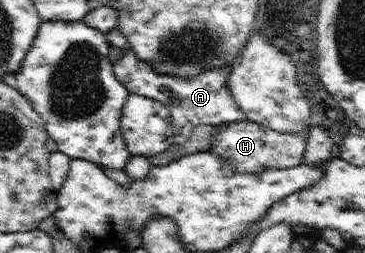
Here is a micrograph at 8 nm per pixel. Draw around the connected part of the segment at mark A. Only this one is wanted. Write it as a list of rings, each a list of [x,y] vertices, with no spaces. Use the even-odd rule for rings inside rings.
[[[117,27],[107,32],[106,36],[111,45],[123,51],[123,56],[113,63],[113,72],[118,81],[122,82],[122,85],[129,93],[149,97],[166,105],[171,113],[172,129],[174,129],[174,141],[176,144],[186,142],[192,135],[196,125],[218,126],[238,121],[247,121],[247,117],[230,95],[230,90],[227,86],[228,74],[230,73],[232,63],[220,69],[209,69],[196,77],[189,77],[188,79],[174,75],[161,75],[161,73],[156,73],[149,63],[140,61],[134,55],[131,55],[131,45]]]

